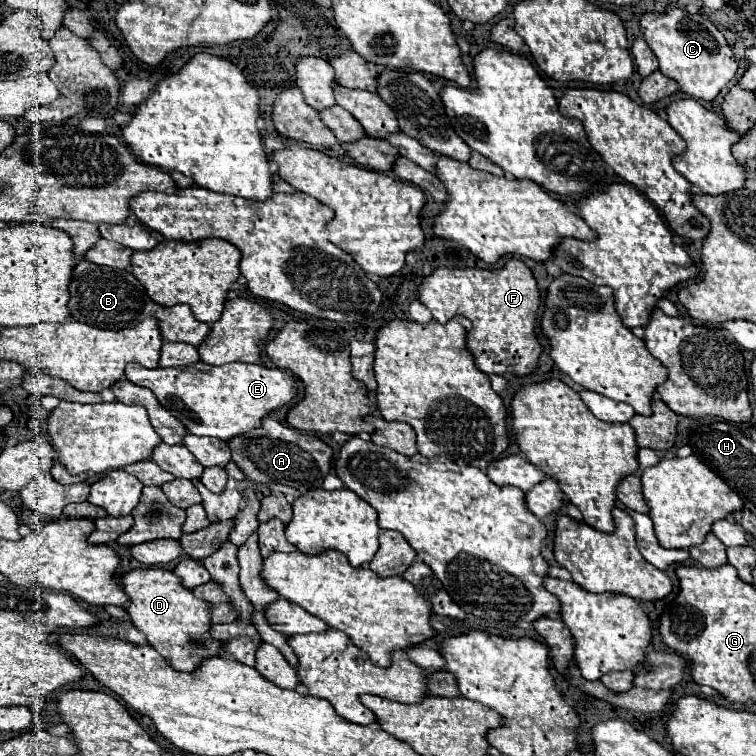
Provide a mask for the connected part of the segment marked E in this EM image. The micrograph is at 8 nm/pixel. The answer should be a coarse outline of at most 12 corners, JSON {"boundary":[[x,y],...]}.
{"boundary":[[262,364],[144,368],[188,432],[230,440],[296,396]]}

